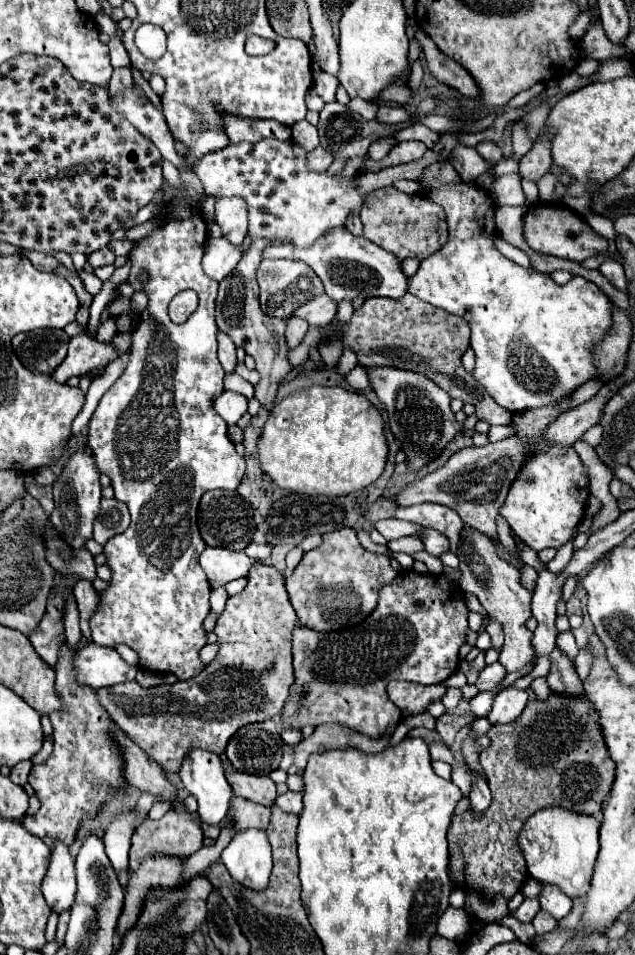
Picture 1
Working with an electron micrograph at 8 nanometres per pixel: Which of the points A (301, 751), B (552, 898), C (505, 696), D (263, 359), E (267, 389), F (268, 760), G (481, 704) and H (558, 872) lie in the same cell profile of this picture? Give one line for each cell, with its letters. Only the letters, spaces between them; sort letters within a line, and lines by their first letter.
A
B
C
D E
F
G
H

